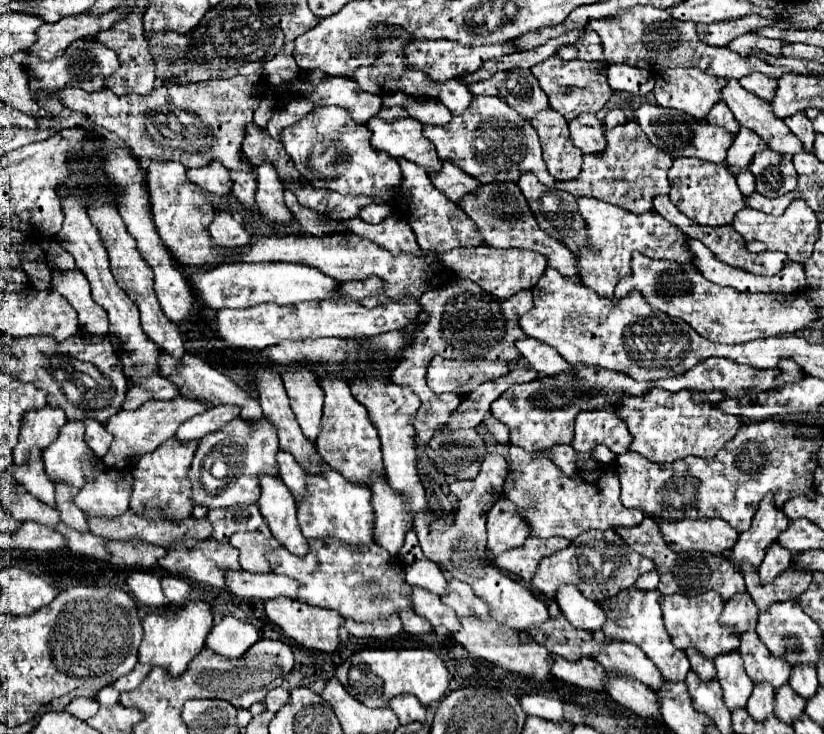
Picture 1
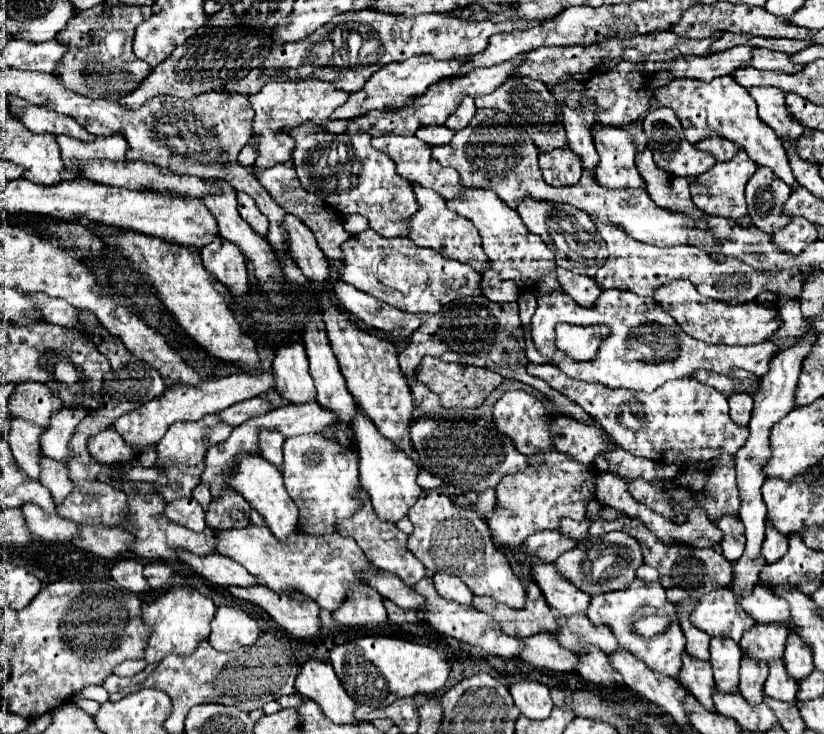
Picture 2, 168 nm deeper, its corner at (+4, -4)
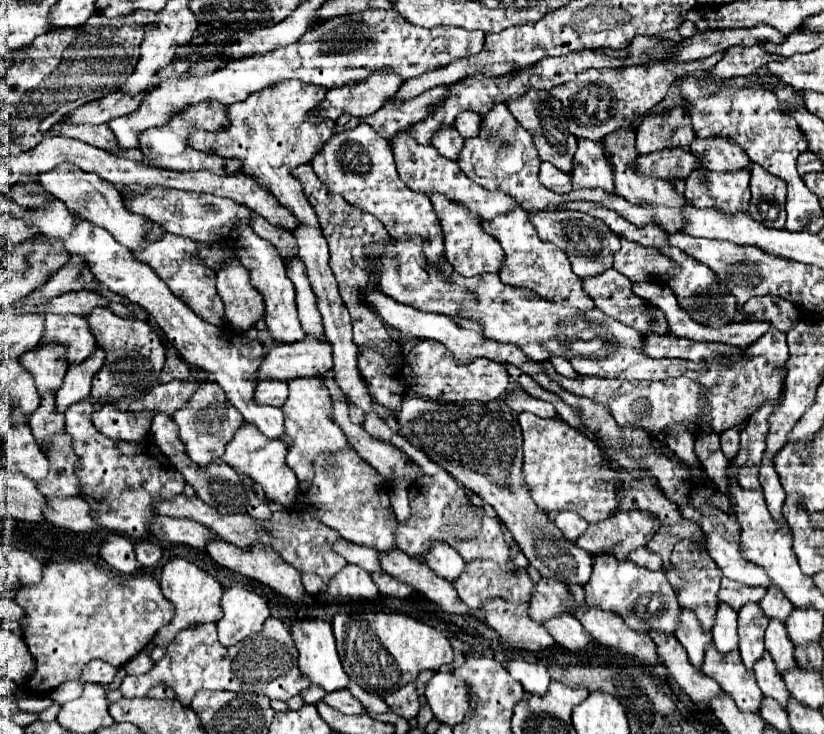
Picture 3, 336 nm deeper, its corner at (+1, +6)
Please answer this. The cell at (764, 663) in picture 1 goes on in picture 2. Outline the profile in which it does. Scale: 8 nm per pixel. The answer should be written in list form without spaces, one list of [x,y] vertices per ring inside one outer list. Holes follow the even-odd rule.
[[[754,624],[748,632],[744,632],[740,648],[750,658],[770,662],[784,654],[786,638],[788,628],[784,628],[784,624]]]

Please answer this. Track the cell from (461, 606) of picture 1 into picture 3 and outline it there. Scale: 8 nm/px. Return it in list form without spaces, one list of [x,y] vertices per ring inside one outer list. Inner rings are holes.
[[[439,542],[439,546],[435,546],[435,550],[431,550],[431,554],[427,554],[427,566],[441,578],[455,582],[463,570],[465,570],[465,562],[463,558],[459,558],[457,550],[451,550],[451,546],[445,546],[443,542]]]

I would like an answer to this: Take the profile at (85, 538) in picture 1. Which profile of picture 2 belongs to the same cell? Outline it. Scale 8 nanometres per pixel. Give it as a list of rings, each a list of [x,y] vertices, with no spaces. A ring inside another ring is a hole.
[[[24,504],[22,508],[26,526],[32,534],[40,536],[48,542],[68,542],[72,536],[78,534],[78,526],[70,520],[64,520],[56,514],[48,514],[42,508],[36,508],[36,504]]]

